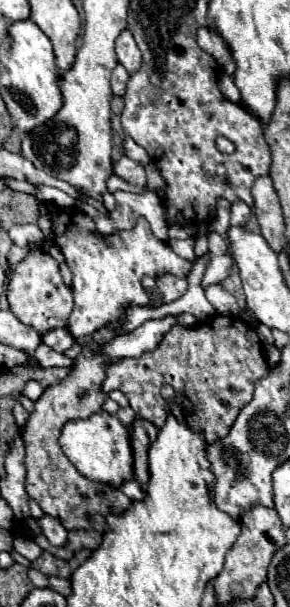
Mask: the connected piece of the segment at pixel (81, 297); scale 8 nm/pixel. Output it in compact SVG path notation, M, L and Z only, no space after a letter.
M60 208L54 218L54 242L62 246L68 266L72 268L72 292L74 292L74 310L68 318L68 330L74 336L75 343L64 354L75 358L80 354L78 338L94 334L98 328L106 326L120 318L120 306L148 306L148 296L140 284L142 276L158 276L162 272L176 274L178 278L186 278L192 270L192 262L174 254L168 244L160 242L148 222L144 218L132 230L122 230L118 234L108 236L112 246L102 240L102 234L96 232L90 216L82 214L78 208Z

